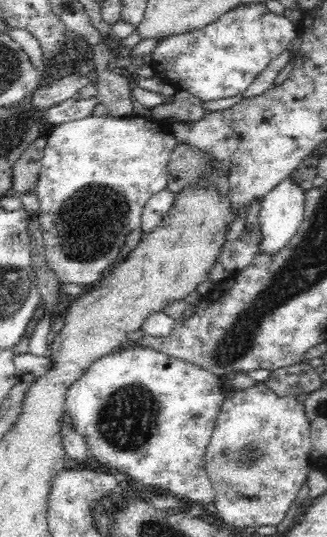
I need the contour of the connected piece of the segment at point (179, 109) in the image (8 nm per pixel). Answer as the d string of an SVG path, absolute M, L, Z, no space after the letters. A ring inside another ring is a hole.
M176 90L172 97L173 102L163 102L150 108L154 118L163 121L173 118L180 123L191 123L200 120L207 113L207 110L202 107L203 100L187 90Z

